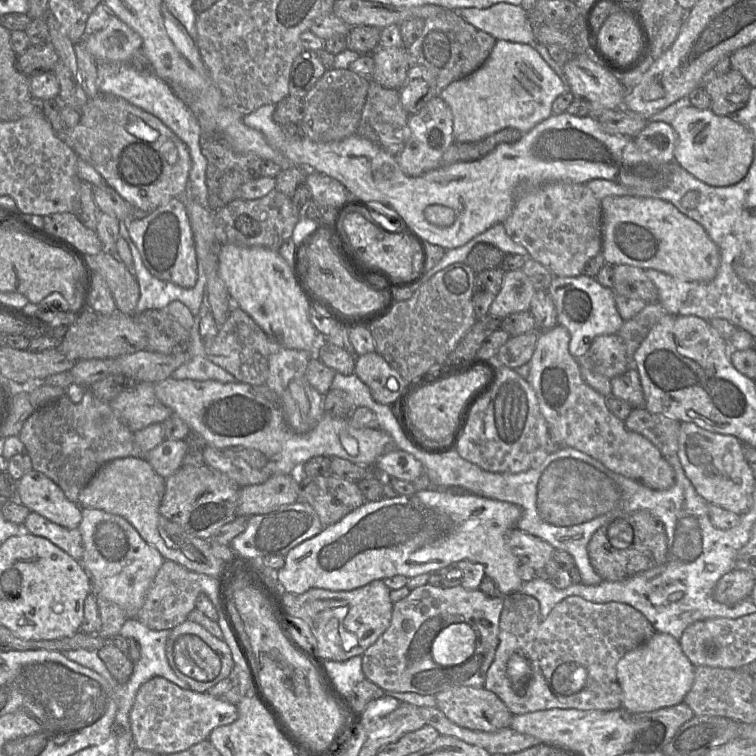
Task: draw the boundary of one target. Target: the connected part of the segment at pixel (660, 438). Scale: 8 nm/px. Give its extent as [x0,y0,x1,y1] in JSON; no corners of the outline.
[624,408,681,458]

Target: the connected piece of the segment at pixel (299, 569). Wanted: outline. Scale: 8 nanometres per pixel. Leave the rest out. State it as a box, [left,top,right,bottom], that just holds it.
[278,489,524,597]

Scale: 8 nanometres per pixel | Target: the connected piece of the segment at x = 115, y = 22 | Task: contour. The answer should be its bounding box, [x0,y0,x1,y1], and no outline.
[82,15,142,63]

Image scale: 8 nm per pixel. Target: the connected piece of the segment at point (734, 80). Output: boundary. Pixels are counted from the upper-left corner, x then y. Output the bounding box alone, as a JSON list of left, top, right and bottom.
[701,68,752,116]

